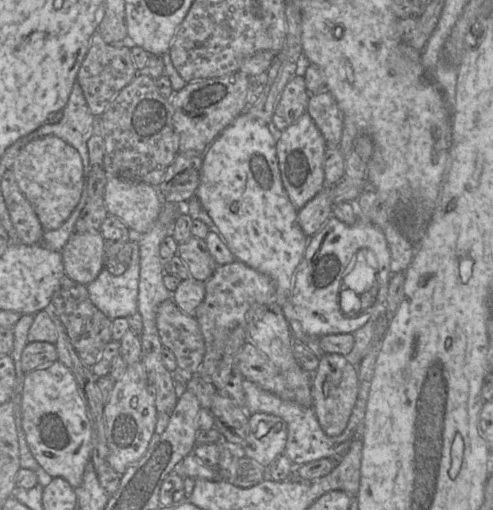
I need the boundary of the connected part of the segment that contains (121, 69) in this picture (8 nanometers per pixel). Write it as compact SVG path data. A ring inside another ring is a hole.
M95 31L76 77L93 116L99 118L111 100L131 83L138 72L133 64L130 48L123 41L107 44L100 33Z

